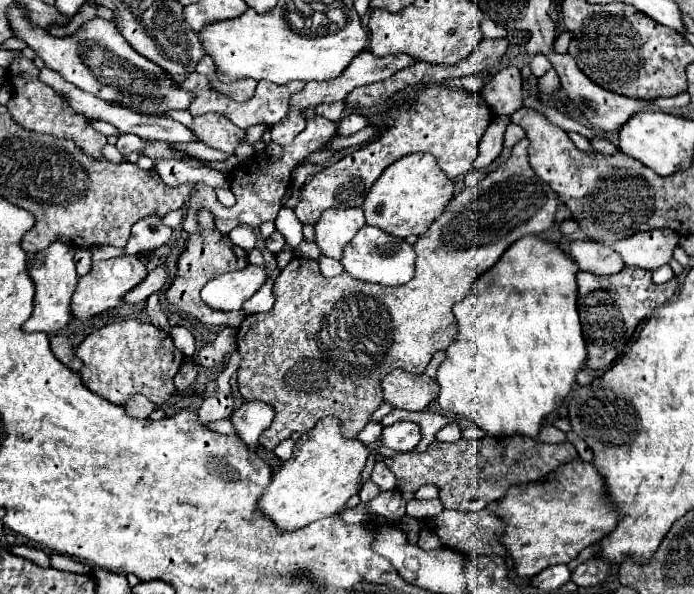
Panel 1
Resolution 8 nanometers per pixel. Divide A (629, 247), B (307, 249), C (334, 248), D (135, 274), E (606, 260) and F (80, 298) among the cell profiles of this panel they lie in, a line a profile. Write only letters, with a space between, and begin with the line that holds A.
A
B
C
D F
E

